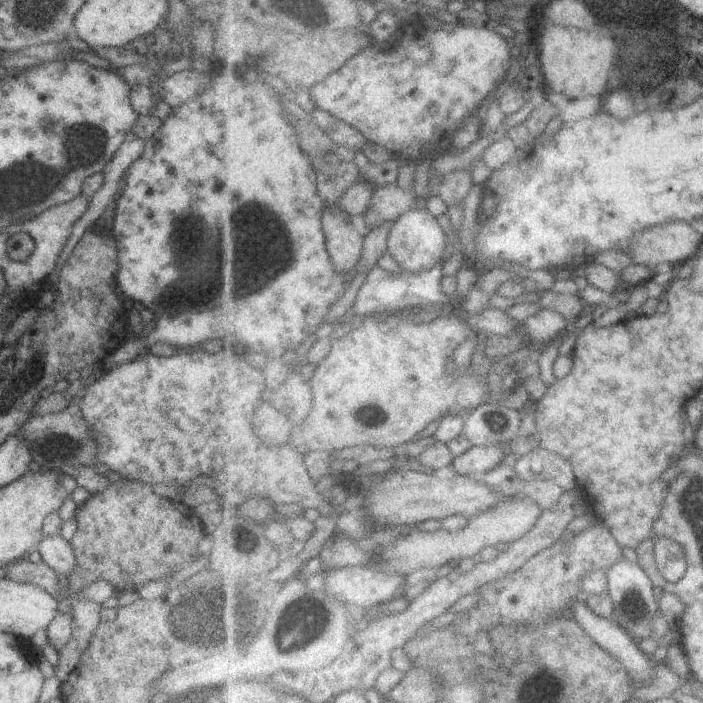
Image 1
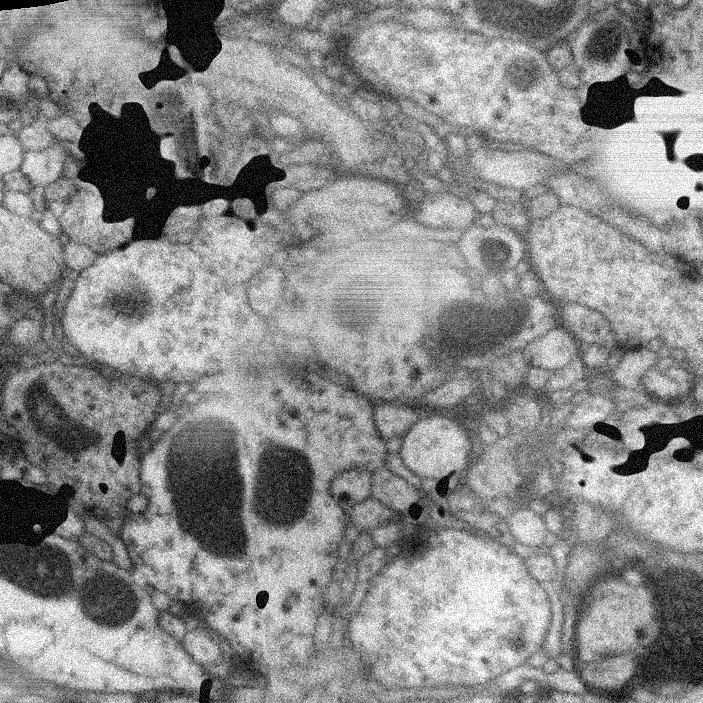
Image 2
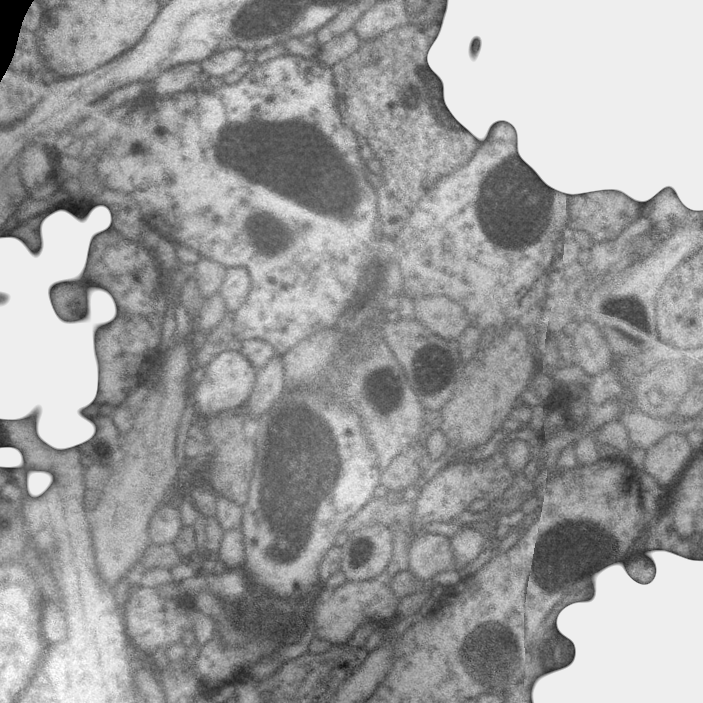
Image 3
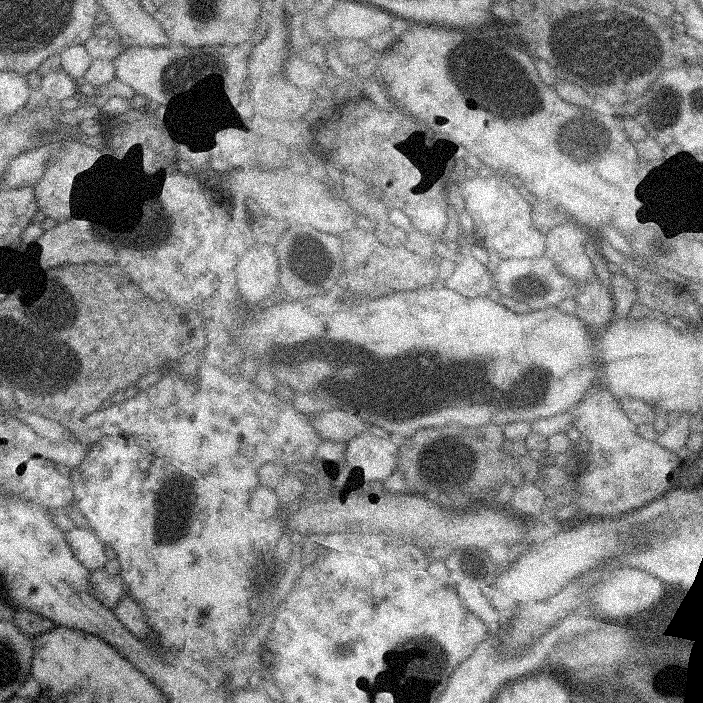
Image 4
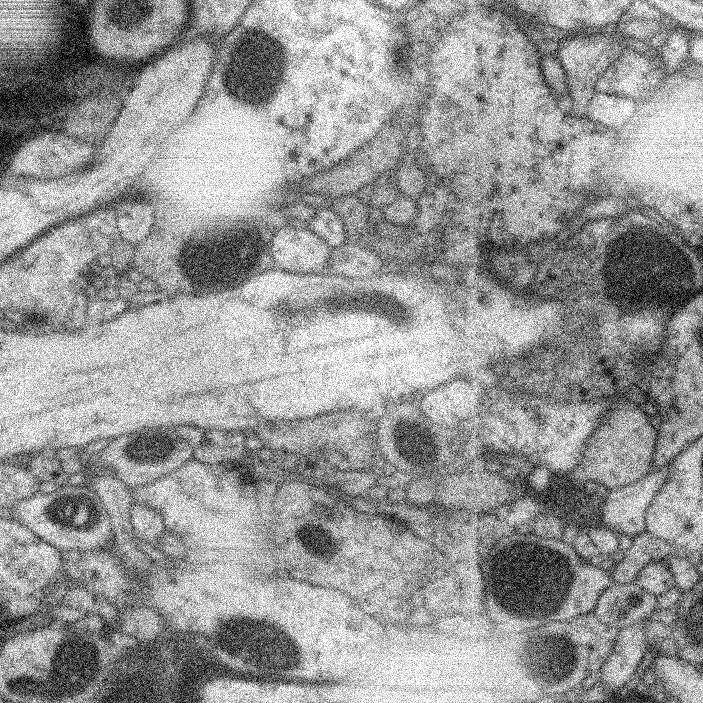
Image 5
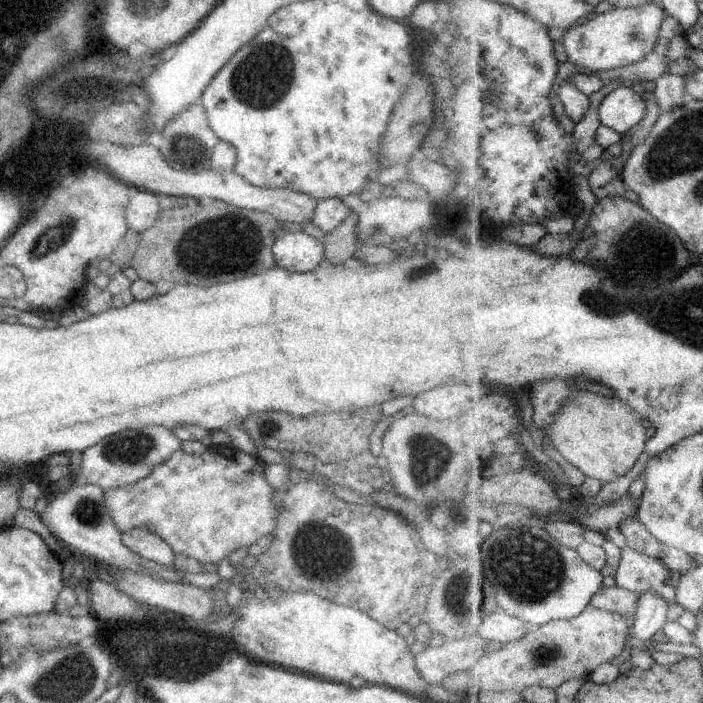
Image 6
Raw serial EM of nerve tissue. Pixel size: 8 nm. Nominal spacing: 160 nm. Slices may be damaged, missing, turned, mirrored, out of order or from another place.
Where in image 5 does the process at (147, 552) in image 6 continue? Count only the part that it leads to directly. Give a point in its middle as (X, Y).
(146, 524)

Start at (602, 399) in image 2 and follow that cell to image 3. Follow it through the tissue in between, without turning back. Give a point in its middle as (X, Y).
(166, 523)

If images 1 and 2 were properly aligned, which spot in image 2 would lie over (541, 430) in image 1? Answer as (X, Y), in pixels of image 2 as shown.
(530, 249)

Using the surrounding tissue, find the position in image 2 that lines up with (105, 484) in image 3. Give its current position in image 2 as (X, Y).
(582, 494)

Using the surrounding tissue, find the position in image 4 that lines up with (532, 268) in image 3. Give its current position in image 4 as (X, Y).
(197, 192)

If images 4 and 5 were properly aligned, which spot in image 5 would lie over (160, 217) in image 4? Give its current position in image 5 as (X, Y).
(549, 444)

